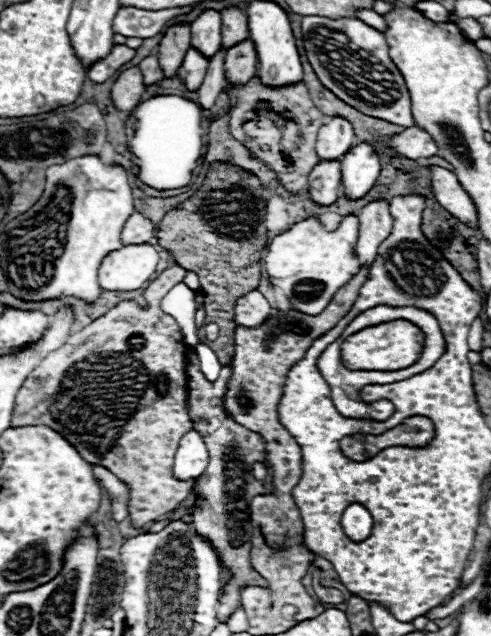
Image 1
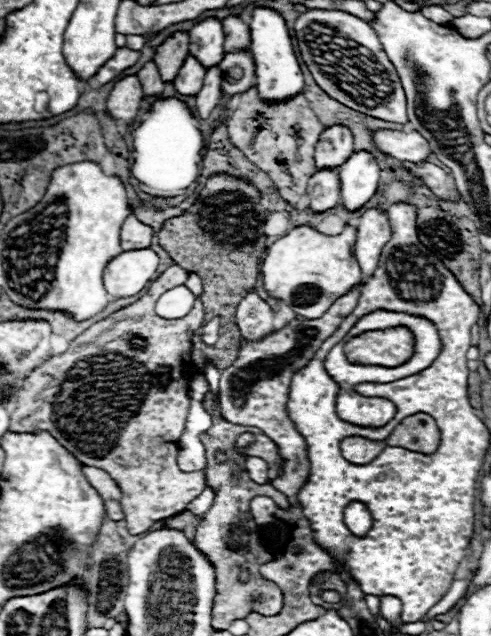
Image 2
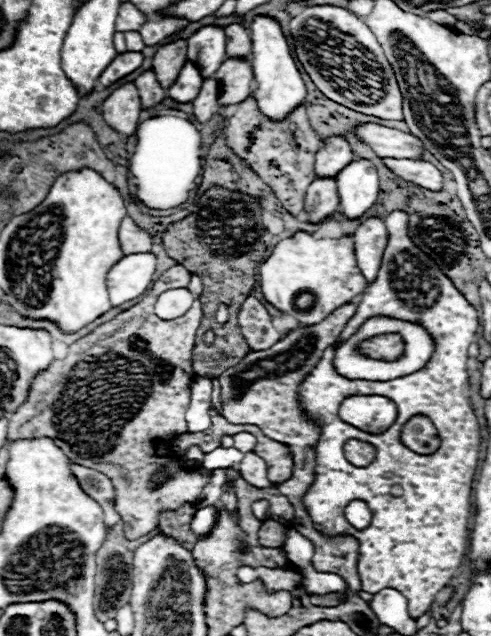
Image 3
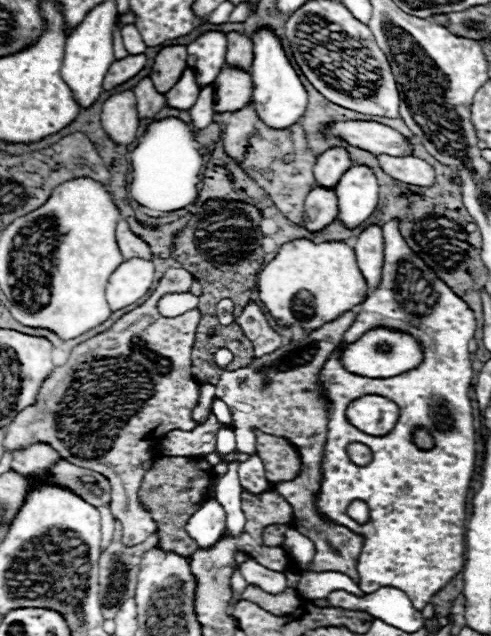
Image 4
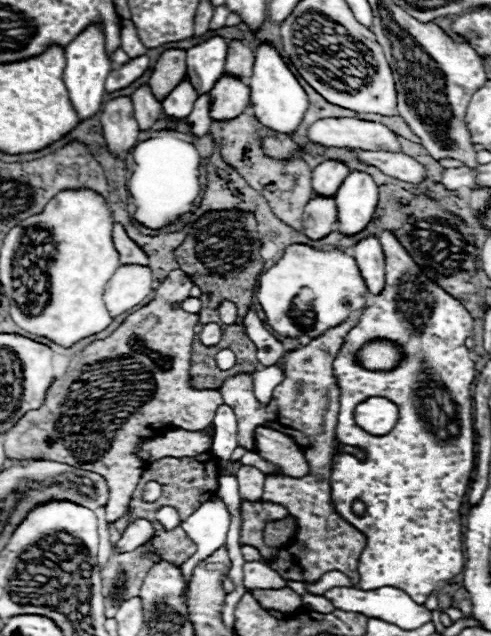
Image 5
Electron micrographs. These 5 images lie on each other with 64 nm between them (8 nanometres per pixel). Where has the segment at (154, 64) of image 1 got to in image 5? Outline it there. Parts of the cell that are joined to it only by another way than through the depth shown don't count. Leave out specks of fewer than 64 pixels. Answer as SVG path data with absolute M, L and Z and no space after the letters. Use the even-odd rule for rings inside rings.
M148 84L140 86L132 94L132 102L134 102L134 118L138 120L140 130L148 130L162 114L162 102L152 94Z

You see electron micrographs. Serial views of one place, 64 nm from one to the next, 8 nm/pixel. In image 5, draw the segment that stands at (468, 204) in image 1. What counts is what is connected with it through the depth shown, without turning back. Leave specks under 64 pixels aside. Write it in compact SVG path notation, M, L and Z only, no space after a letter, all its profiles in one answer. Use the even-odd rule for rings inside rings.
M358 150L358 158L380 168L384 174L392 178L400 178L402 182L410 184L420 184L426 180L426 168L414 160L408 154L392 154L392 152L368 152L368 150Z

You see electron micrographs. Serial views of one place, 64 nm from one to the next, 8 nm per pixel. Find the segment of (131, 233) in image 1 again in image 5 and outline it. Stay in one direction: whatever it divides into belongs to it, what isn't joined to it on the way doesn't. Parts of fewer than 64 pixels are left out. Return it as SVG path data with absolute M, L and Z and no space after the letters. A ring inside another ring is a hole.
M116 222L112 228L112 240L120 254L122 264L142 264L142 266L148 264L148 256L132 238L128 238L128 234L120 222Z

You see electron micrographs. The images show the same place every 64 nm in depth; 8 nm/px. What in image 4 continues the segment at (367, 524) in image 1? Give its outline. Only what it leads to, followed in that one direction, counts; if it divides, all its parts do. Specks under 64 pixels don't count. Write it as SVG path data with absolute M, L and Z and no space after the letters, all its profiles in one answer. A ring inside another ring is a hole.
M352 502L348 506L348 516L356 522L366 522L368 520L368 506L364 502Z

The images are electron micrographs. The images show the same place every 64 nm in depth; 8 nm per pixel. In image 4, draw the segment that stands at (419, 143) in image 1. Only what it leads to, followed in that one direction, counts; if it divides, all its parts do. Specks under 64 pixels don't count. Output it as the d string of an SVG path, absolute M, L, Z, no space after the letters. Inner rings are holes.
M348 120L332 126L332 134L340 136L352 146L368 150L372 154L388 156L412 156L412 144L400 132L378 122Z

